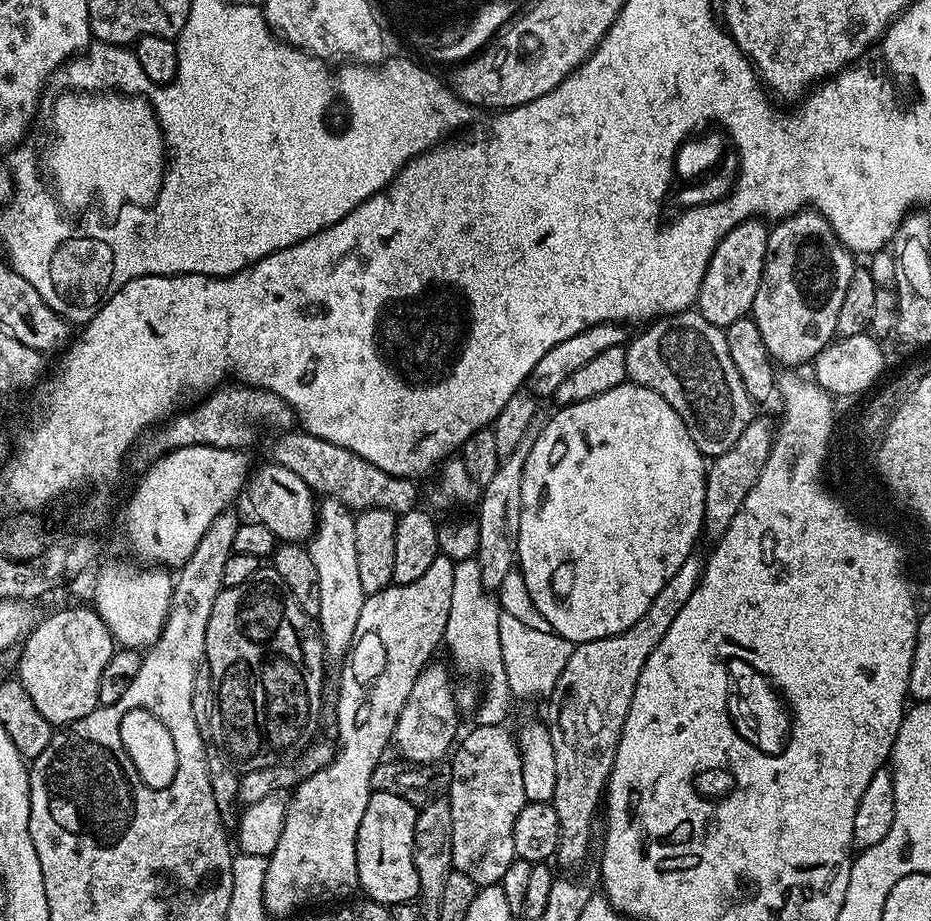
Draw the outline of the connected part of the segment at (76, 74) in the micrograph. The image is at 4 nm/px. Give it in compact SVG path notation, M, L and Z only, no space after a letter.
M93 41L84 52L72 57L67 63L61 64L50 75L45 83L44 92L50 98L64 92L116 92L116 94L98 94L98 98L94 98L94 100L140 100L140 104L144 104L144 108L148 108L148 112L152 112L152 120L156 120L156 132L160 132L160 161L155 166L160 167L161 178L160 184L156 184L156 192L152 192L152 194L160 194L160 197L163 198L165 183L172 177L172 164L176 160L176 146L173 140L168 140L168 128L164 128L164 115L158 106L158 98L170 94L170 86L151 82L142 66L139 65L135 51L123 45Z

